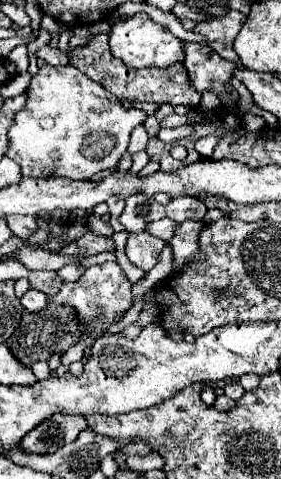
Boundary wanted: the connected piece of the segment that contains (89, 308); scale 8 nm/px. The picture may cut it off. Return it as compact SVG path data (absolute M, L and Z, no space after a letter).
M103 263L89 267L81 279L73 283L63 283L57 295L49 297L49 303L55 305L71 305L79 319L79 327L83 329L83 339L97 339L107 333L107 329L121 319L121 315L131 307L131 281L123 273L117 263Z

